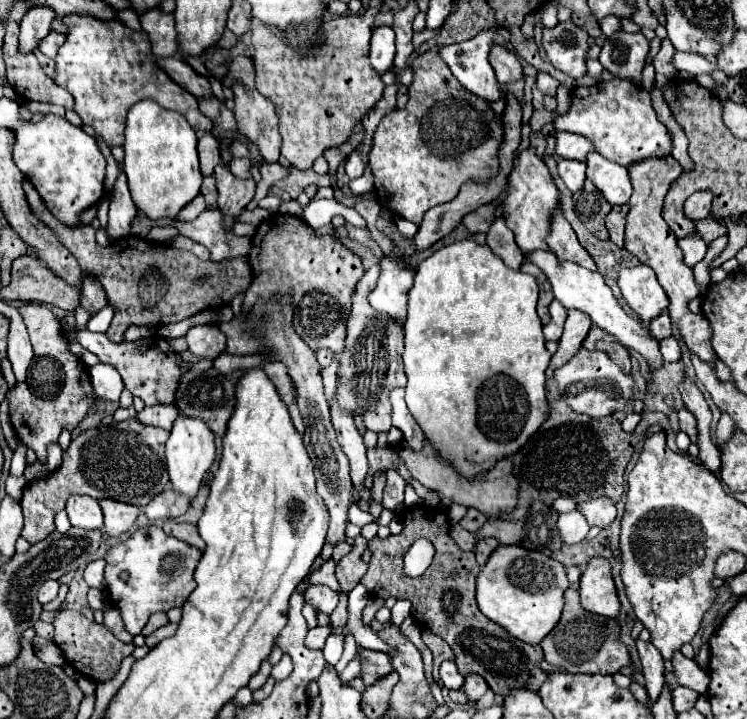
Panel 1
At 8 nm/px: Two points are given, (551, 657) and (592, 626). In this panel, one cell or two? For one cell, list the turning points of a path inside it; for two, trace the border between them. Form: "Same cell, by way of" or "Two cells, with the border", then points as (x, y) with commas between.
Same cell, by way of (554, 657)

